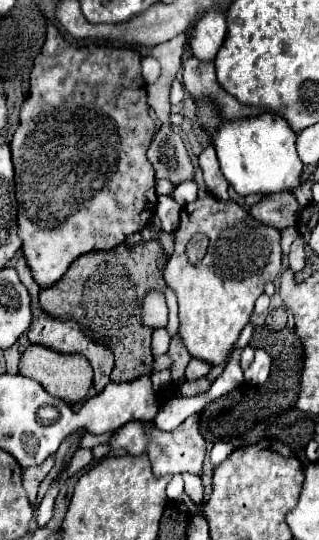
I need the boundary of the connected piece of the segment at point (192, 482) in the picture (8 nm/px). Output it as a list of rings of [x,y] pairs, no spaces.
[[[183,473],[183,481],[185,481],[185,493],[195,501],[195,503],[203,503],[203,483],[197,475],[191,473]]]

